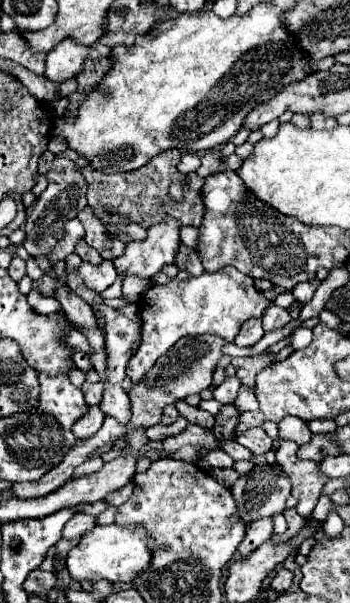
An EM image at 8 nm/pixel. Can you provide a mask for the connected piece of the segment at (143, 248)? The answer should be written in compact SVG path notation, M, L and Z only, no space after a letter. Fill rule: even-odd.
M170 216L148 228L146 240L126 244L126 252L114 260L114 266L126 274L150 278L166 264L174 264L180 246L180 228Z

